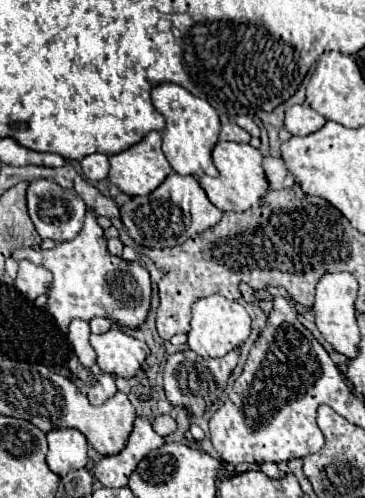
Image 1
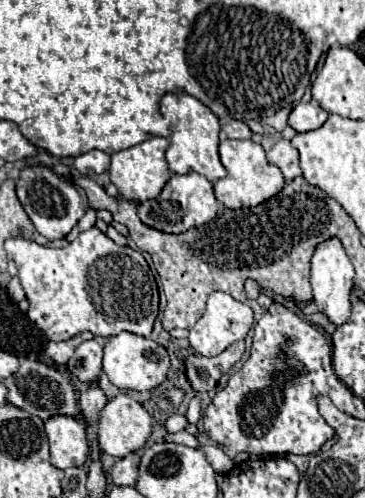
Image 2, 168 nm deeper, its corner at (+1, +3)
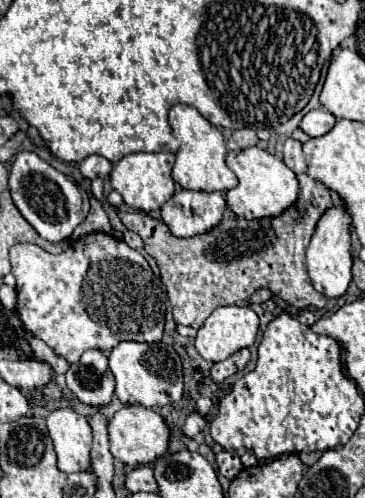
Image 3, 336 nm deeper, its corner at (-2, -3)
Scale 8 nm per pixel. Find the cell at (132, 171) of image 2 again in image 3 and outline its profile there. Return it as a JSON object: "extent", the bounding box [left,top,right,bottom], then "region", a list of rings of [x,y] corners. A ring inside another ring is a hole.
{"extent":[111,153,175,211],"region":[[[131,153],[125,155],[111,171],[111,187],[123,197],[123,201],[139,211],[157,211],[175,193],[175,181],[171,179],[171,167],[175,163],[175,153]]]}

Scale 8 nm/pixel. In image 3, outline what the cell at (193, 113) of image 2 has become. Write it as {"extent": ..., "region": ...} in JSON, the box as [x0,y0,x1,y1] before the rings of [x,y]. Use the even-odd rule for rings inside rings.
{"extent":[169,105,237,191],"region":[[[173,105],[169,111],[169,123],[173,129],[173,135],[181,141],[181,147],[177,151],[177,161],[173,165],[173,179],[183,189],[195,189],[195,191],[229,191],[237,185],[235,173],[225,165],[225,139],[223,133],[211,125],[195,107],[191,105]]]}

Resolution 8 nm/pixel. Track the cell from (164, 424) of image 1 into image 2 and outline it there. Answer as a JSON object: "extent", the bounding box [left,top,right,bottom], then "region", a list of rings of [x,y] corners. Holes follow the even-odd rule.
{"extent":[164,415,188,433],"region":[[[172,415],[164,425],[170,433],[178,433],[178,431],[188,427],[188,419],[186,419],[186,415]]]}

